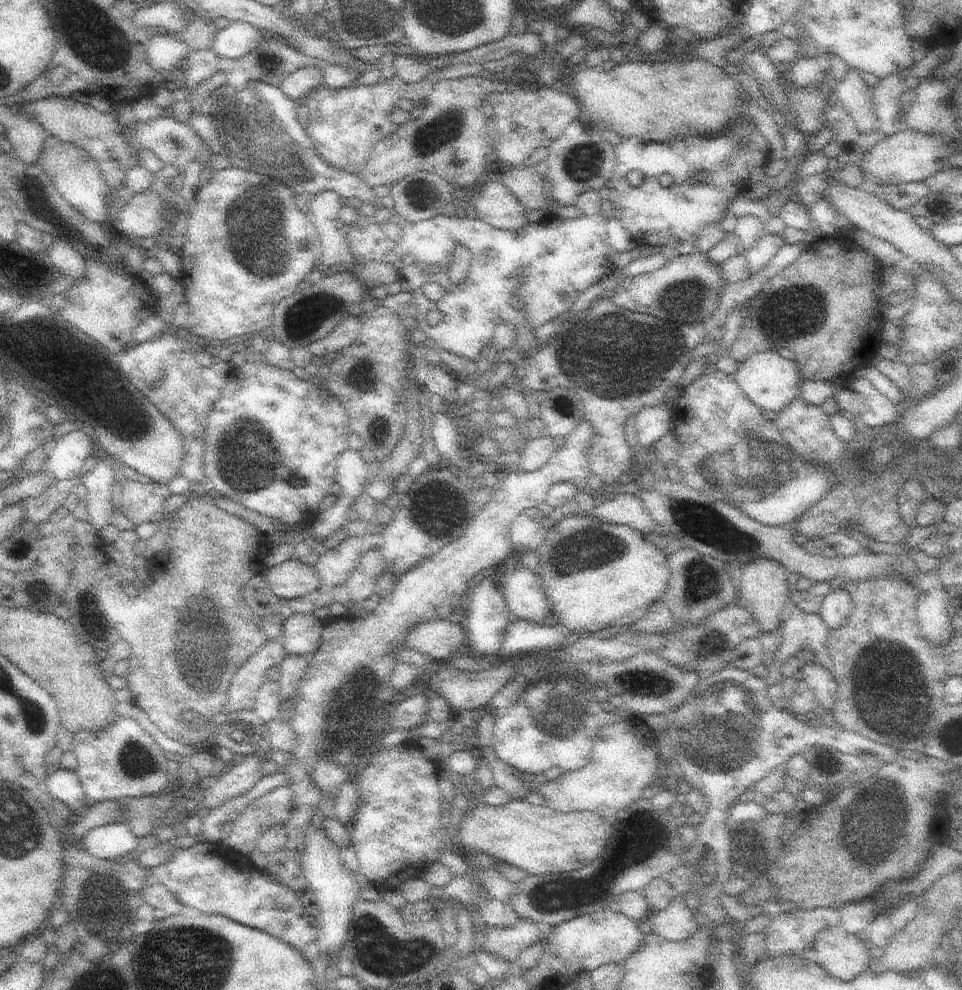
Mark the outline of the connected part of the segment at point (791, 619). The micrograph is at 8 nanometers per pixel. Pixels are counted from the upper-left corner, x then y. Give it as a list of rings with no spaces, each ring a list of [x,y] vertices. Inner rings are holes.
[[[787,600],[783,610],[781,610],[781,630],[783,630],[783,642],[781,642],[781,648],[779,648],[773,664],[767,668],[767,676],[765,676],[767,688],[771,688],[775,684],[781,684],[785,680],[785,676],[781,674],[781,666],[785,662],[789,662],[793,656],[797,656],[799,652],[803,652],[803,650],[811,650],[815,654],[815,660],[821,666],[825,666],[829,672],[833,672],[833,662],[831,662],[829,652],[827,652],[827,638],[829,638],[831,630],[825,626],[825,622],[819,614],[807,614],[807,612],[799,610],[791,600]]]

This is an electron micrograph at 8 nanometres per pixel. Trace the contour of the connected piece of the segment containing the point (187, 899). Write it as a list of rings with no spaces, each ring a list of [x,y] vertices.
[[[177,844],[177,854],[159,868],[149,868],[155,882],[167,886],[191,912],[221,914],[243,926],[263,930],[283,940],[295,950],[309,954],[309,944],[317,940],[319,918],[305,912],[299,896],[285,884],[273,882],[265,870],[255,868],[249,858],[223,844]]]

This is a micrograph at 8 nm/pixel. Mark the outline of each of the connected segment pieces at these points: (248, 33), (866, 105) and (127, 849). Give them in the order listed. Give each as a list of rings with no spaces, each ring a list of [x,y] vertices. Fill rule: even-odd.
[[[231,22],[227,28],[221,28],[215,36],[213,50],[221,60],[239,60],[251,50],[259,50],[265,44],[265,36],[259,28],[249,22]]]
[[[847,68],[839,84],[835,84],[835,100],[839,100],[847,114],[853,118],[859,136],[867,136],[875,130],[877,118],[873,106],[873,88],[863,82],[861,70]]]
[[[113,822],[95,830],[89,830],[85,836],[87,850],[103,860],[113,862],[115,858],[131,858],[131,854],[137,850],[137,836],[131,832],[131,828],[125,822]]]

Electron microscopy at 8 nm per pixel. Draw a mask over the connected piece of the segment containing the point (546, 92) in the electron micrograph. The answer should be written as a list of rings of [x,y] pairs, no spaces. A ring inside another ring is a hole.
[[[513,86],[509,90],[489,88],[485,102],[491,108],[489,112],[495,116],[491,124],[495,154],[499,156],[499,162],[507,166],[515,166],[519,162],[525,164],[525,160],[539,146],[549,148],[551,142],[555,142],[571,122],[583,118],[583,112],[573,96],[561,94],[559,90],[547,86],[541,86],[537,90],[523,90],[519,86]]]

